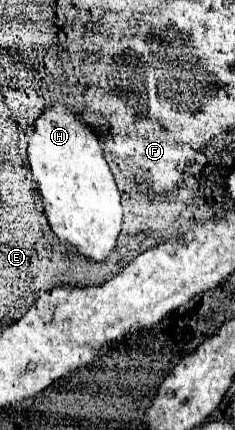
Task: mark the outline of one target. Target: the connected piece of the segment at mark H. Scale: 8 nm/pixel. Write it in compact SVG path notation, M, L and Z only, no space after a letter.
M58 102L36 120L36 132L28 142L28 160L54 236L64 244L76 246L92 262L106 260L120 234L122 204L92 128L82 124L70 108Z

